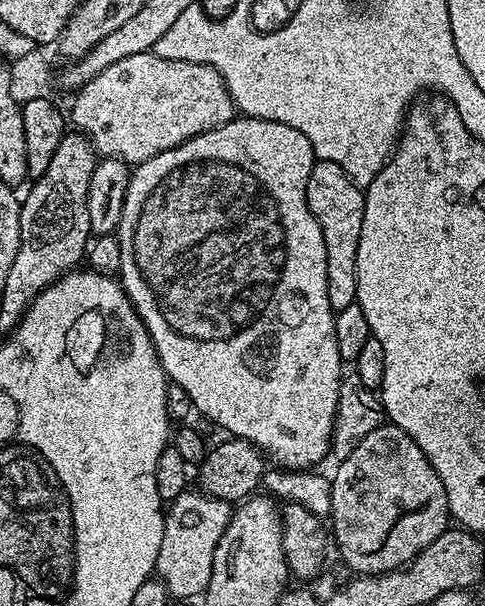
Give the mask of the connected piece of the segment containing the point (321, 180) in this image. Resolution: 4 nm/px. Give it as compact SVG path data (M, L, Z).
M316 161L307 178L307 204L321 225L325 237L325 273L331 310L339 312L355 302L357 293L357 251L361 221L365 217L365 191L333 161Z

